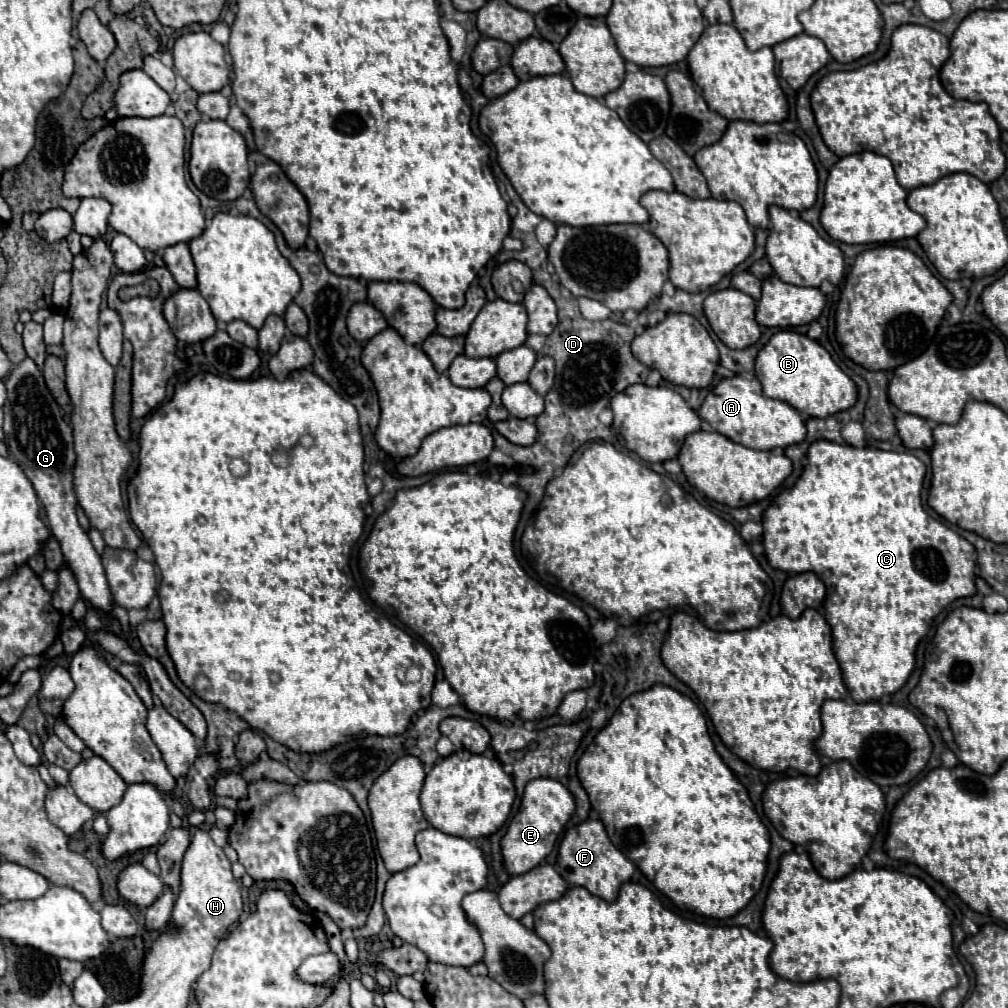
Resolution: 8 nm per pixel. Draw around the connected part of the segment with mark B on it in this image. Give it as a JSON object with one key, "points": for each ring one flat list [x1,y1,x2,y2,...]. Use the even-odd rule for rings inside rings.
{"points":[[779,331,757,355,755,375,763,385,763,395,785,401,809,417,831,417,857,403,857,385,831,359,827,349,795,331]]}

